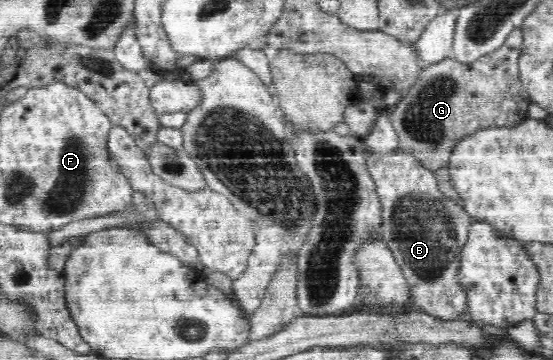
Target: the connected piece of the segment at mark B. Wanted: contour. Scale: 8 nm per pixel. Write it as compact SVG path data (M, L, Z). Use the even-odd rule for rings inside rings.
M365 145L364 154L381 200L382 242L401 268L416 309L444 320L461 318L467 296L461 282L460 253L477 220L461 203L441 191L436 173L427 169L412 151L379 153L373 146Z

